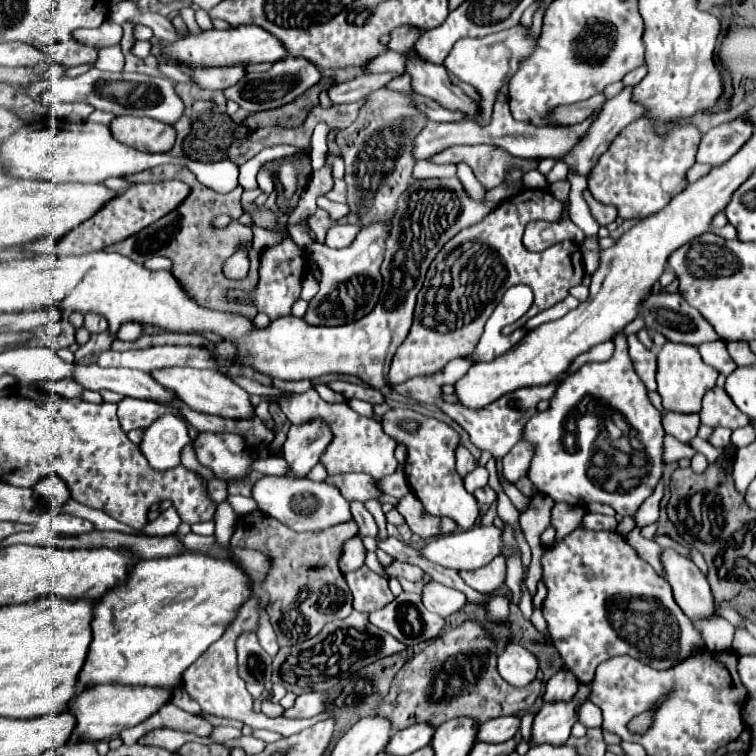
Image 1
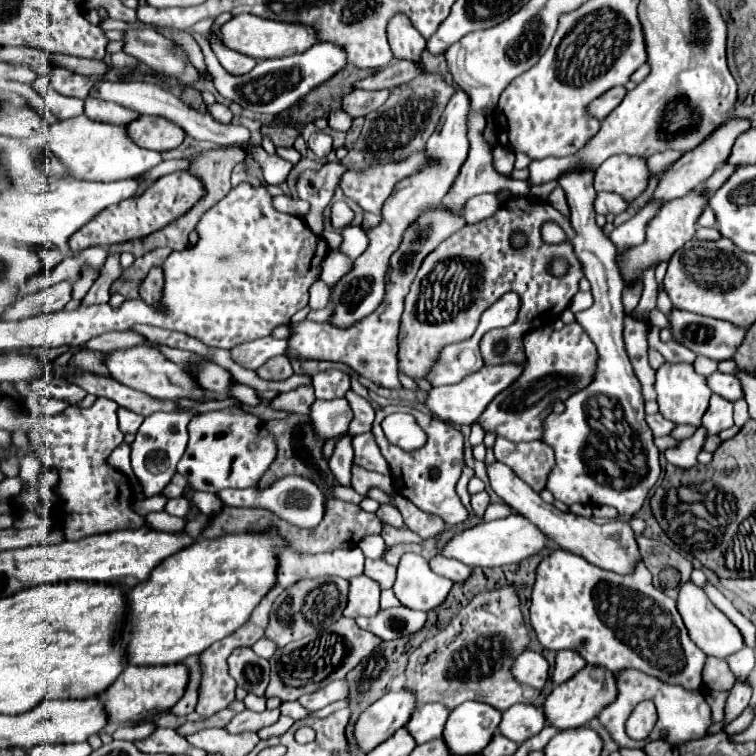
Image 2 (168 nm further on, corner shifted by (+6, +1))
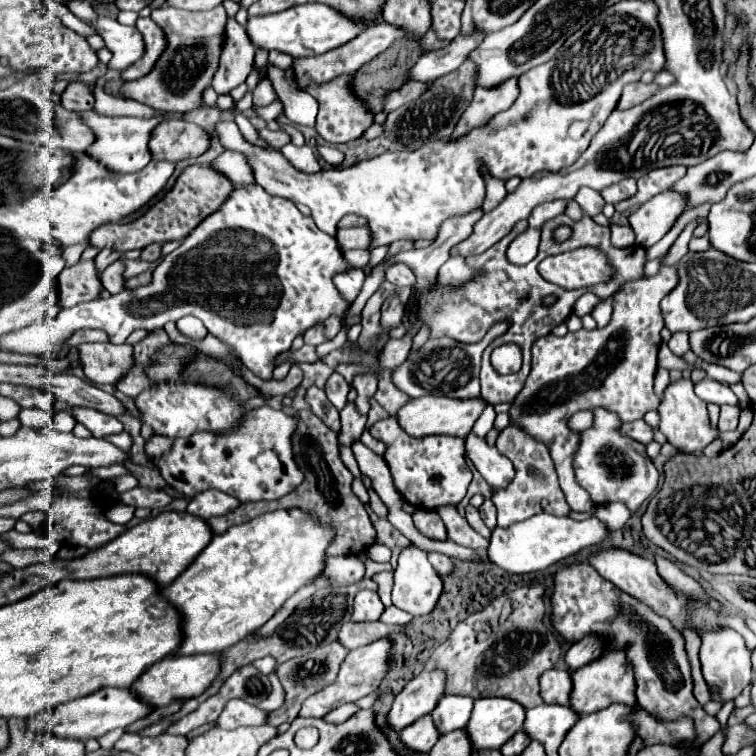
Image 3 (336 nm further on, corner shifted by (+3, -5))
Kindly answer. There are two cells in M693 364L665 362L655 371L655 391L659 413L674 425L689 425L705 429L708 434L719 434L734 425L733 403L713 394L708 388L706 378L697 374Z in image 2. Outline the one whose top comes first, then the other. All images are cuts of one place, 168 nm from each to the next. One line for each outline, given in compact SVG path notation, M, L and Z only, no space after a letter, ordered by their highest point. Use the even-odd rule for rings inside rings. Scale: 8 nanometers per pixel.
M665 362L659 370L655 371L655 391L659 413L674 425L689 425L701 429L701 419L708 409L712 392L706 383L706 378L697 374L693 364Z
M712 394L709 399L708 409L706 409L704 417L701 419L701 427L708 434L719 434L734 425L733 421L733 403Z

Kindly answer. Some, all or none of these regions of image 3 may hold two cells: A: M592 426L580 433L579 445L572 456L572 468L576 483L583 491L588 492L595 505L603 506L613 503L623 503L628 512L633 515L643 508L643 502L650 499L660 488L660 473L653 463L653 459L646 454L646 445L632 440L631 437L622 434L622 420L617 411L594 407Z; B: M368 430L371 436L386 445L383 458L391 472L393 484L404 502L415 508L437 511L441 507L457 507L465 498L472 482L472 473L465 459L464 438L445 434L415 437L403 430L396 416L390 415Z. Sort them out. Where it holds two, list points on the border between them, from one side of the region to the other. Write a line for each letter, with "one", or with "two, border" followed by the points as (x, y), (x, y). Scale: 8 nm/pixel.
A: one
B: one

